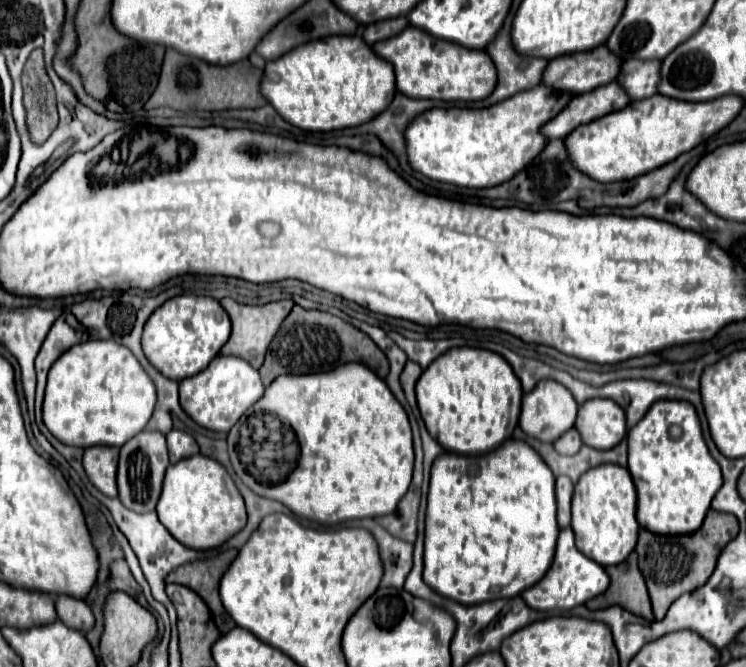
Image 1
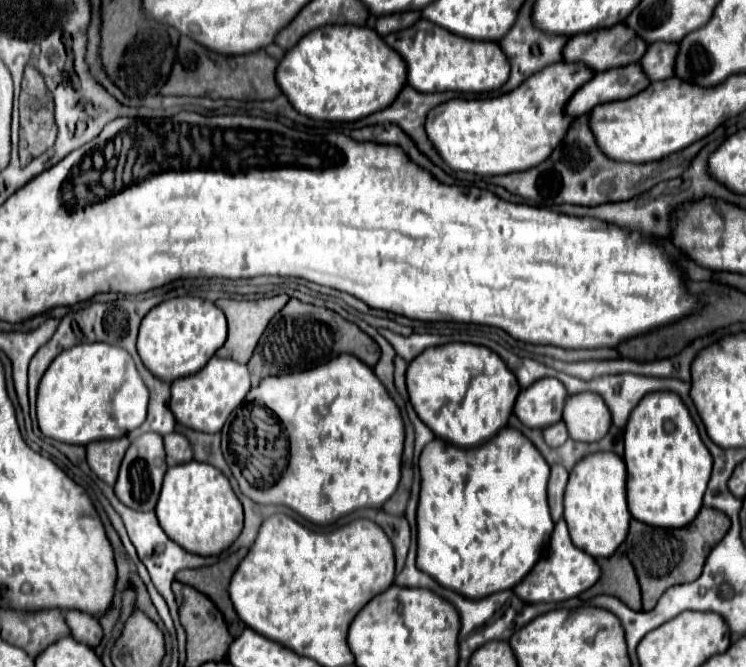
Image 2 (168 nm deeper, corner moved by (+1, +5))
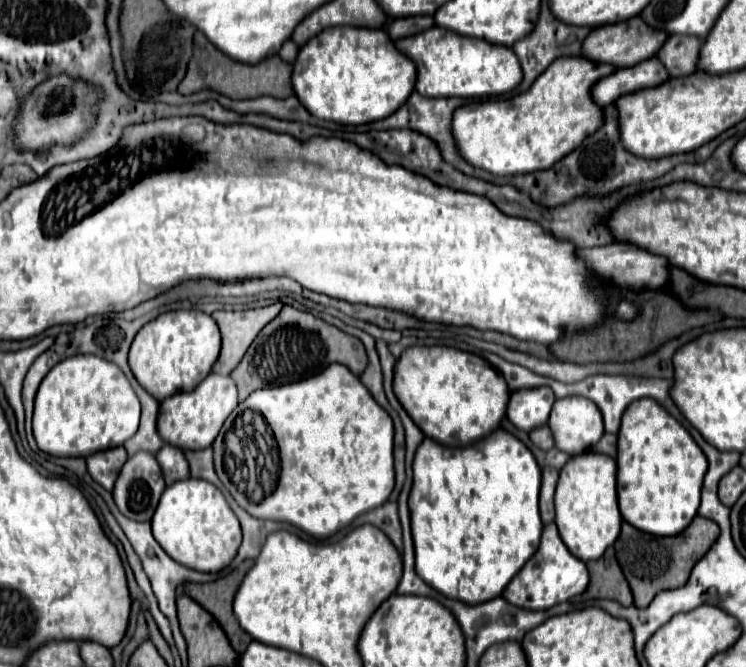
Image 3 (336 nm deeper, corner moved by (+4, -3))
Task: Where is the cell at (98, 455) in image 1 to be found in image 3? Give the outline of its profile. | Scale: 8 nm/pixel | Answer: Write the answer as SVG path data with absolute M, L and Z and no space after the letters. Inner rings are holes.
M123 447L105 449L105 451L97 451L87 457L87 469L89 469L89 475L101 487L111 491L119 475L119 469L123 467L125 461L127 461L127 451Z

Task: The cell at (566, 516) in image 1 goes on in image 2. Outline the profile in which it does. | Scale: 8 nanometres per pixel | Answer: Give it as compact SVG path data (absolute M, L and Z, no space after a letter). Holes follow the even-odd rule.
M552 465L548 481L548 505L550 505L550 517L554 521L562 519L562 497L566 483L568 483L568 471L562 465Z

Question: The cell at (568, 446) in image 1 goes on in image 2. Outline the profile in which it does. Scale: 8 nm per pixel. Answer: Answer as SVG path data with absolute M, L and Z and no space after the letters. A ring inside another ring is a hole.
M558 421L558 425L550 425L550 429L544 429L542 435L550 447L560 447L568 439L568 431L562 421Z

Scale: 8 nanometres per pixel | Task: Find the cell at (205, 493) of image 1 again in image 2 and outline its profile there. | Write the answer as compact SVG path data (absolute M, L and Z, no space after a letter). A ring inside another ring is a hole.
M200 461L176 465L166 471L155 513L160 527L176 545L202 557L220 555L228 549L240 535L244 523L242 503L234 495L230 481L220 469Z

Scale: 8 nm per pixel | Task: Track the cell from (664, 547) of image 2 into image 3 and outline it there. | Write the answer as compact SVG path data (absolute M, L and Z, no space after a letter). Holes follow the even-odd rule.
M699 515L691 521L691 525L683 533L679 533L675 537L649 535L649 533L643 533L643 531L631 527L629 523L623 523L621 535L615 541L615 555L631 585L631 591L635 597L633 605L643 609L653 601L653 597L659 591L683 587L691 575L693 565L711 549L711 545L717 541L717 537L719 537L719 525L715 521L703 519Z

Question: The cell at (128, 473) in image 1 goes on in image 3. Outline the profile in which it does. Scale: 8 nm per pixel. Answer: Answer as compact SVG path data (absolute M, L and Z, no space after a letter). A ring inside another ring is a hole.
M139 451L133 457L129 457L127 463L123 465L123 469L115 481L113 499L125 517L135 519L135 521L149 521L157 509L157 503L159 503L159 497L163 491L165 491L165 481L163 481L163 473L161 473L161 467L159 467L155 455L149 451Z

